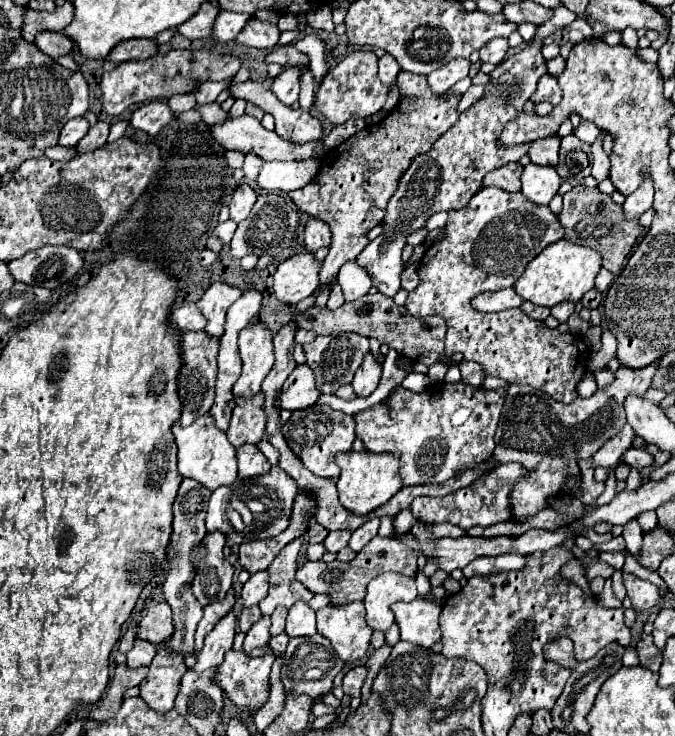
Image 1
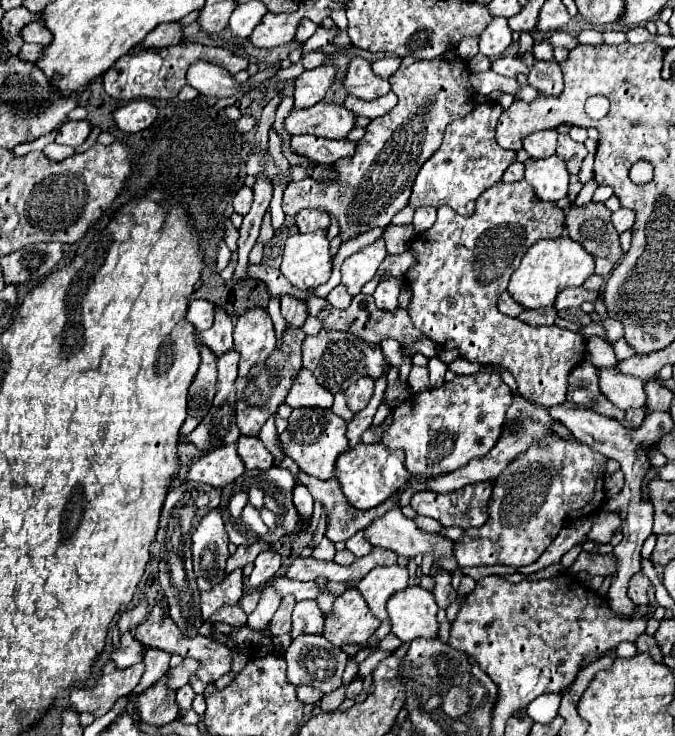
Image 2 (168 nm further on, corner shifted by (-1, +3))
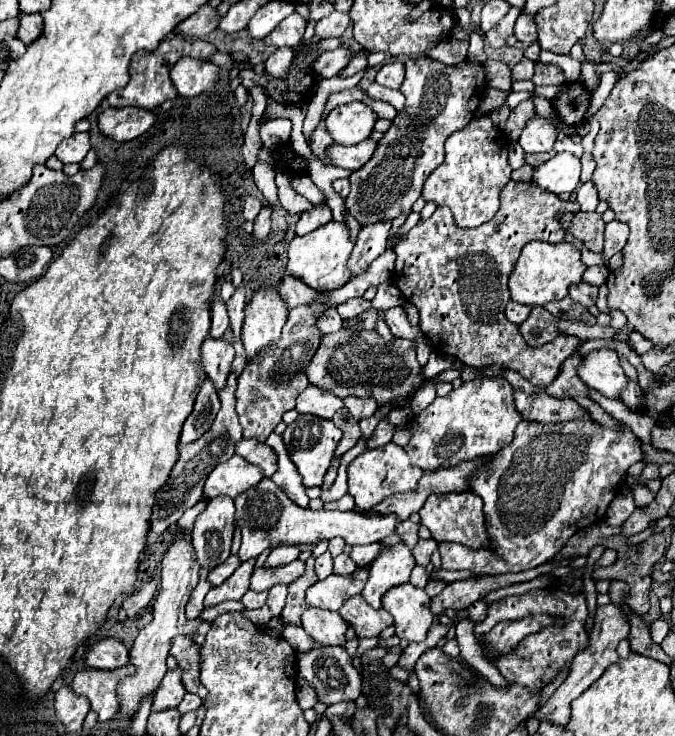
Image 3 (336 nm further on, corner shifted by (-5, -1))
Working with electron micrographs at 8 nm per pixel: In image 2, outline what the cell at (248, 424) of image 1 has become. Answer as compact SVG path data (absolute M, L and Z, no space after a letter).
M287 329L283 343L279 349L273 351L273 355L263 363L255 365L253 371L249 371L247 377L237 377L235 389L237 389L237 427L241 435L255 437L261 429L261 425L267 421L271 413L277 411L277 407L285 401L285 395L291 387L291 381L297 377L301 369L301 343L305 339L305 333L299 329Z

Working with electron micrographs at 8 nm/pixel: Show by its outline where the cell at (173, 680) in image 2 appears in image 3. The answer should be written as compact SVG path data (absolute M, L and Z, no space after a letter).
M171 669L165 673L155 699L153 699L153 711L163 711L163 709L173 709L181 703L185 695L185 687L181 683L181 671L179 669Z

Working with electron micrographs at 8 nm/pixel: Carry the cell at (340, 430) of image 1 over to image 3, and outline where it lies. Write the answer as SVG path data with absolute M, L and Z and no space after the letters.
M299 415L291 425L287 425L283 433L283 443L287 447L287 453L293 465L303 477L305 487L319 487L323 483L323 475L331 467L333 453L335 453L339 439L341 439L341 431L331 421L315 417L315 415Z

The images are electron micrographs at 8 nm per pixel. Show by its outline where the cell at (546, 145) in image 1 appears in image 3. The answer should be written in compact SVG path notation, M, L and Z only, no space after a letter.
M535 115L533 119L529 119L529 125L523 127L519 145L527 153L541 153L553 149L555 139L557 139L557 129L553 127L553 123L541 115Z

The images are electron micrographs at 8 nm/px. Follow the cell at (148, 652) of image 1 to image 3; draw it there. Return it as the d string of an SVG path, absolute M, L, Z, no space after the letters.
M103 639L87 647L85 665L95 669L117 669L129 663L129 649L117 639Z

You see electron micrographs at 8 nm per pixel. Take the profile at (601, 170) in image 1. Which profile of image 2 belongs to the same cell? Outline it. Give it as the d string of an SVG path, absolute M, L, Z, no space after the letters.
M591 177L585 185L583 185L583 189L581 189L581 193L577 195L577 199L573 201L575 205L581 205L581 203L589 203L591 201L591 197L593 197L593 193L595 193L595 189L597 189L599 185L597 185L597 181Z

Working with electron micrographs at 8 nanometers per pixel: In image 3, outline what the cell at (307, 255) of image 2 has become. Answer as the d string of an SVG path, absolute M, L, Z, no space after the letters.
M329 221L323 227L317 227L315 231L295 237L289 245L289 263L287 271L299 279L303 279L311 289L323 291L323 289L339 289L351 279L351 271L347 269L347 259L353 251L353 241L349 235L349 227L339 221Z

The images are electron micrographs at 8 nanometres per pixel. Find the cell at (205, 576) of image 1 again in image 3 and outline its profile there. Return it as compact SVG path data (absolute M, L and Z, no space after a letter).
M219 495L211 499L207 509L197 517L193 529L193 547L201 567L213 569L229 557L235 529L233 515L235 515L233 499Z

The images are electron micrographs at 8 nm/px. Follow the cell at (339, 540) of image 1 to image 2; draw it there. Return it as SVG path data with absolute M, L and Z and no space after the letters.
M323 537L321 543L313 549L315 559L333 559L333 555L335 555L335 545L327 537Z

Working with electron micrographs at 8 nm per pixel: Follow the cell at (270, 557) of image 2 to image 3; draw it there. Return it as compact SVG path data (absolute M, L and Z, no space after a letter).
M279 545L275 549L271 549L265 567L279 567L279 565L287 565L291 561L295 561L299 557L299 547L295 545Z

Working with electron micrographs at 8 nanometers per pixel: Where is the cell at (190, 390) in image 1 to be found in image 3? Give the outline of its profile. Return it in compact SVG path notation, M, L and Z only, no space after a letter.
M205 379L205 383L201 385L201 391L195 399L195 407L191 411L191 415L187 417L183 431L181 431L181 445L193 443L197 441L205 431L209 431L209 427L213 425L213 419L219 411L219 395L213 387L213 383L209 379Z

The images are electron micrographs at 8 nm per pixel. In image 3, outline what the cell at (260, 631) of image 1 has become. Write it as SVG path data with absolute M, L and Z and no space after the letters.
M279 583L275 587L269 589L269 599L267 599L267 605L271 607L273 611L273 617L279 617L281 615L281 609L285 605L285 597L287 597L287 585Z

